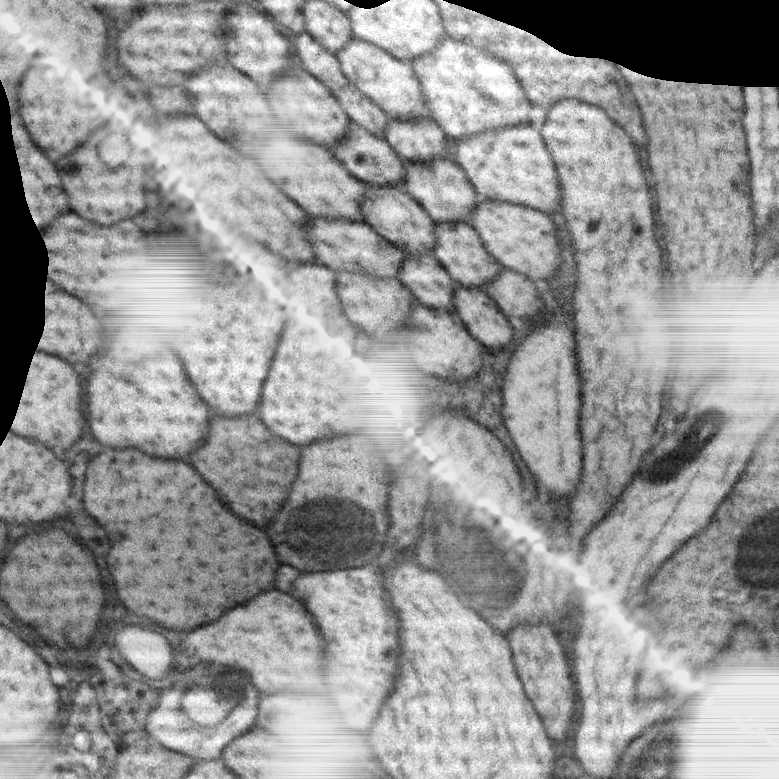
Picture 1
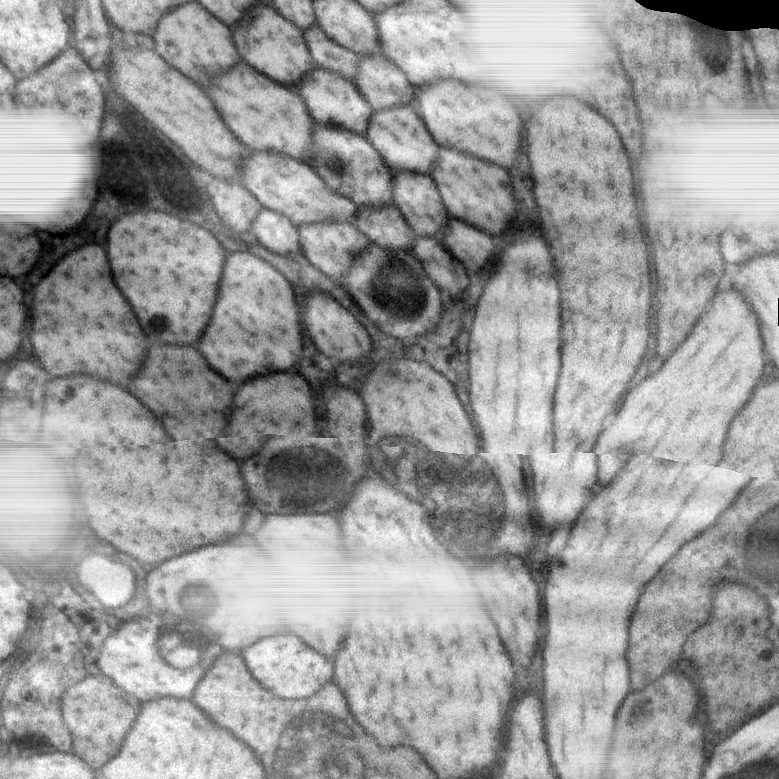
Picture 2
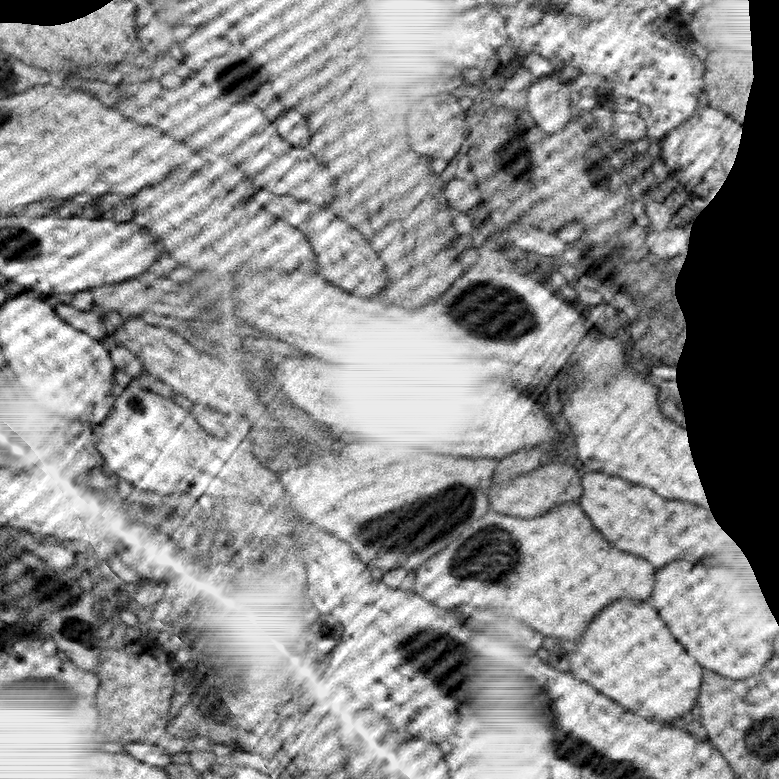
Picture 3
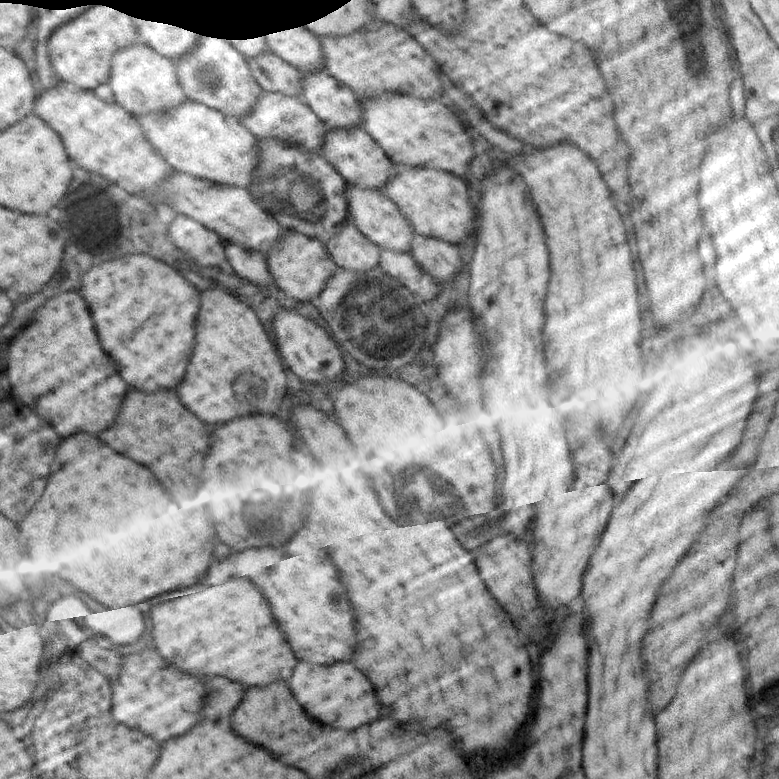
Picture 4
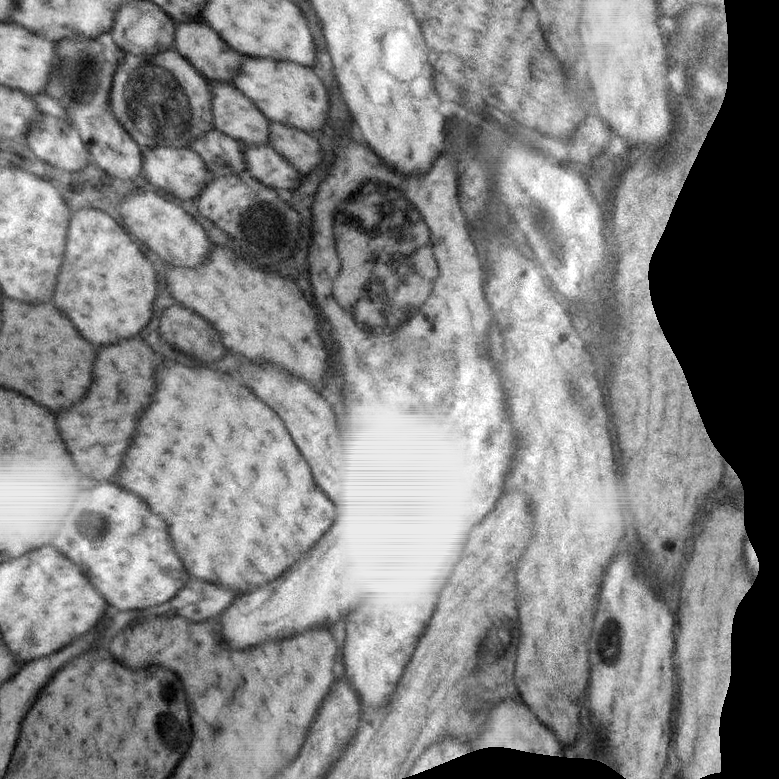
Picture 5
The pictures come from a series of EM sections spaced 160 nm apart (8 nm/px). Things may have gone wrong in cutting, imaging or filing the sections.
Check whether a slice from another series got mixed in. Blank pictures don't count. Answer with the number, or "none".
3

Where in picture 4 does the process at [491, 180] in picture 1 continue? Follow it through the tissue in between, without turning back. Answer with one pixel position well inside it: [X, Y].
[416, 133]

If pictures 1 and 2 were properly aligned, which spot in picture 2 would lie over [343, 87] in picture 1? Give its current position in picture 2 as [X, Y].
[332, 52]

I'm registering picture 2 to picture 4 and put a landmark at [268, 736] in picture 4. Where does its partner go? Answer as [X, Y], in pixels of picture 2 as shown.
[228, 698]

